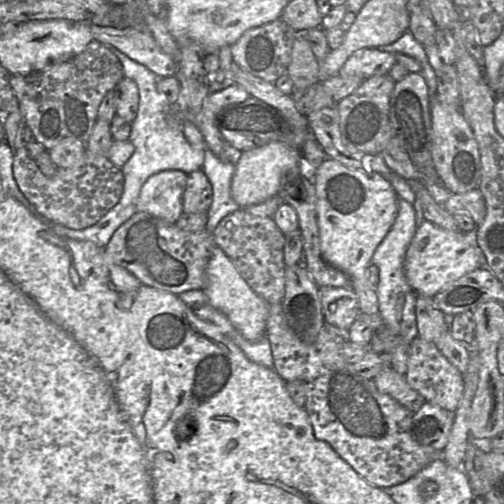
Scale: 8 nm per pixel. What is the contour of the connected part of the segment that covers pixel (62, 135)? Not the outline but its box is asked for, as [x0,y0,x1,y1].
[10,39,124,150]

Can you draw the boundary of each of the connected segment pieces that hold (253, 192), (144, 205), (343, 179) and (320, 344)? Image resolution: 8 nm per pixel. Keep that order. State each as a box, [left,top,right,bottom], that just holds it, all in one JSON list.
[[231,141,303,208],[136,170,188,223],[313,157,398,314],[266,304,443,488]]

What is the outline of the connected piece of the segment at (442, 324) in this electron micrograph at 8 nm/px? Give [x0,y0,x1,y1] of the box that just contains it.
[415,295,449,343]

